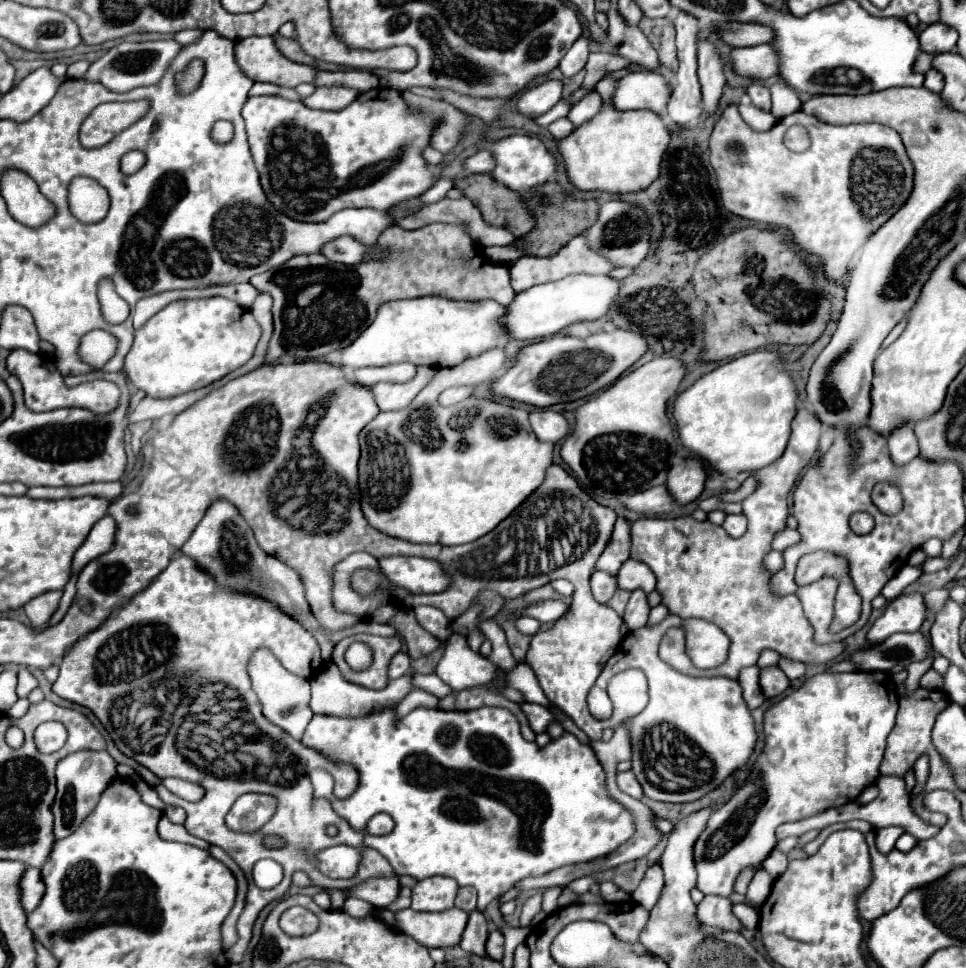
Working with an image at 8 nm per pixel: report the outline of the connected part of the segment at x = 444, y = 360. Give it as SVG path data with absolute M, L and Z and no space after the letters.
M426 296L416 300L396 300L388 302L380 308L376 320L366 328L366 332L356 338L348 348L342 350L342 366L344 368L366 368L366 366L388 366L396 362L412 362L416 366L456 366L466 358L478 356L494 346L502 346L502 330L498 328L498 318L504 316L504 306L484 300L484 302L452 302L452 308L448 308L444 302L438 302L442 298Z

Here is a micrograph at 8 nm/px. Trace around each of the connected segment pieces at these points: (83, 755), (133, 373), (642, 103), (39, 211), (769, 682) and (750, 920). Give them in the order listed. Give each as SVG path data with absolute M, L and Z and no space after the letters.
M74 752L74 754L66 756L64 760L60 760L60 764L56 766L58 794L56 794L56 800L52 806L56 840L66 838L80 826L84 816L88 816L88 812L92 812L100 794L104 792L104 788L110 784L110 780L114 776L116 776L116 762L112 760L112 756L108 752Z
M226 298L178 300L134 332L134 344L124 358L124 374L146 396L172 398L208 386L245 364L259 339L260 326L254 316Z
M636 72L626 74L616 82L612 94L612 108L626 110L652 110L660 112L666 108L670 86L658 72Z
M10 168L2 176L2 198L6 200L8 212L22 224L40 226L54 216L52 204L40 194L36 182L26 172Z
M778 666L760 668L760 688L762 688L764 696L768 696L768 698L778 696L778 694L782 694L788 686L790 686L790 680L786 678L786 674L784 674Z
M736 904L734 906L734 914L740 918L740 922L746 926L746 928L750 928L750 930L754 930L756 926L758 926L758 910L756 908L752 908L752 906L748 906L748 904Z

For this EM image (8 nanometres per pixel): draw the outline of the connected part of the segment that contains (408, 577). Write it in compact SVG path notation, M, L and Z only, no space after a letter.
M392 556L388 560L380 560L380 570L390 580L390 584L412 594L442 592L450 584L442 566L434 560Z

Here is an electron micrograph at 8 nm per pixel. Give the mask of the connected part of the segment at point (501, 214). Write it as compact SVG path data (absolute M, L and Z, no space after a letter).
M472 174L456 180L456 188L474 202L486 224L508 228L514 238L520 238L534 228L534 220L522 206L520 194L502 188L502 184L494 184L490 174Z

